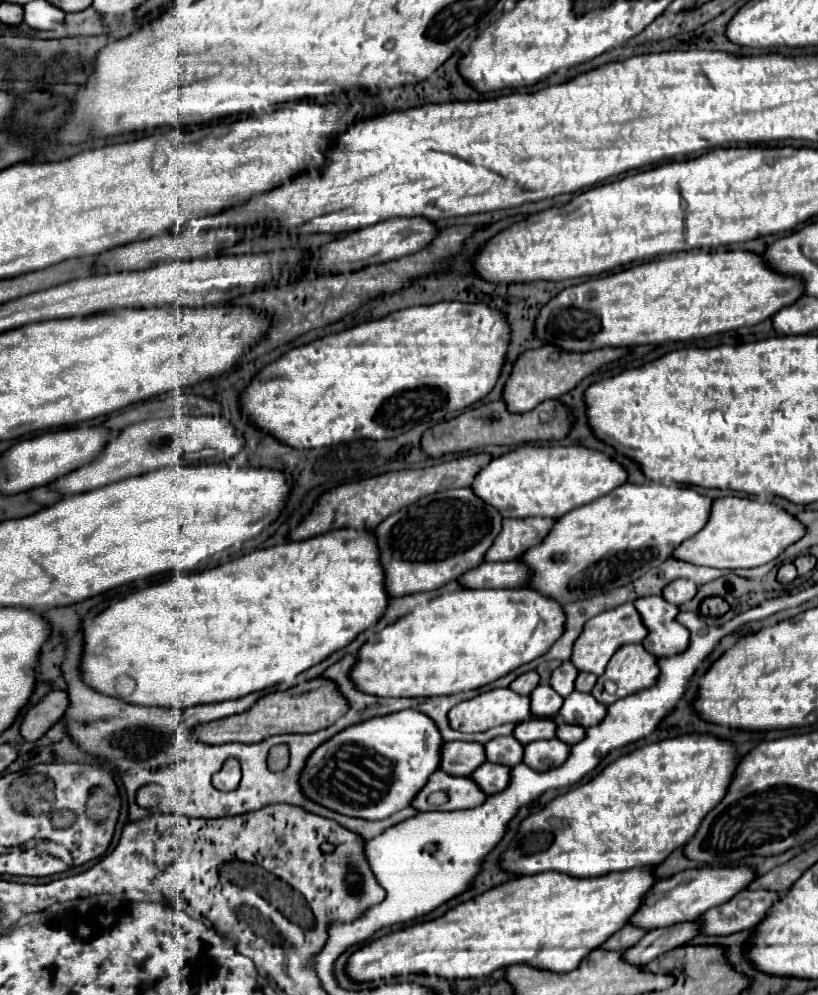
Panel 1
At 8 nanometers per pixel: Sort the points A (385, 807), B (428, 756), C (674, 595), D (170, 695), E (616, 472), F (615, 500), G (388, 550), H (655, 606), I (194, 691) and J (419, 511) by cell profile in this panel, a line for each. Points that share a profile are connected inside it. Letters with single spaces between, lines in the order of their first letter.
A B
C
D I
E
F
G J
H

